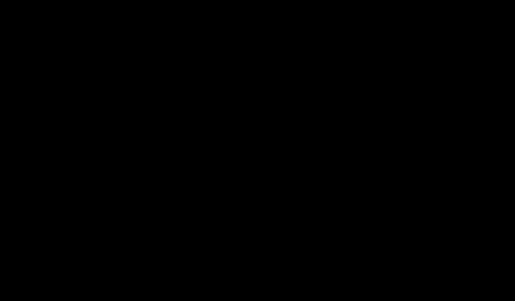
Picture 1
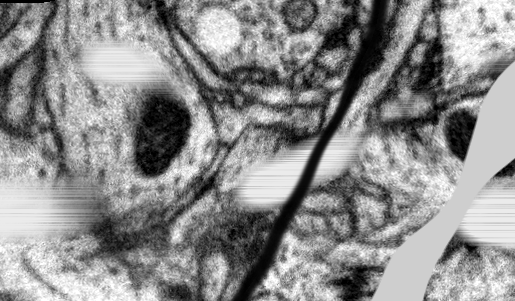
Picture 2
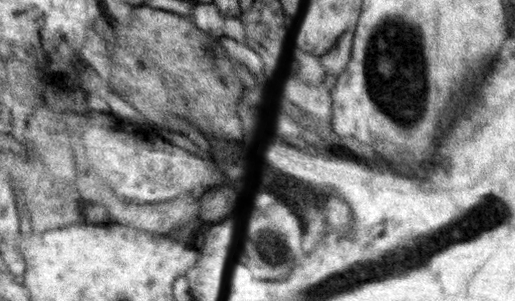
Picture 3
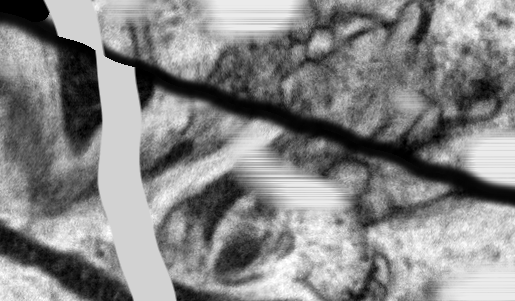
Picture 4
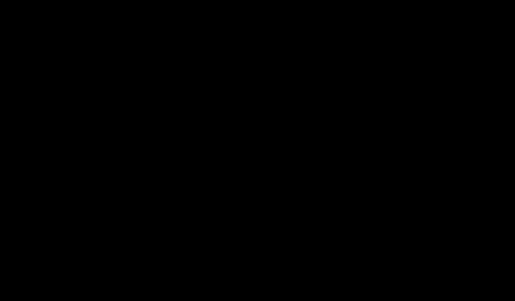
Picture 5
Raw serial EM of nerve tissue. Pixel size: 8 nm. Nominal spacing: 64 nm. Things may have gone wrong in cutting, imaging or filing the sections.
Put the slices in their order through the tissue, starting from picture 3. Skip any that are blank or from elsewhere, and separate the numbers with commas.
3, 4, 2

